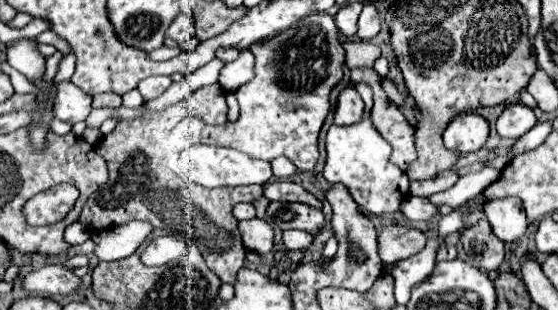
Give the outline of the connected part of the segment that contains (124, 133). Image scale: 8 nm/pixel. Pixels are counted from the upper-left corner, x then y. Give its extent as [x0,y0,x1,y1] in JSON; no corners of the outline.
[78,59,264,283]

